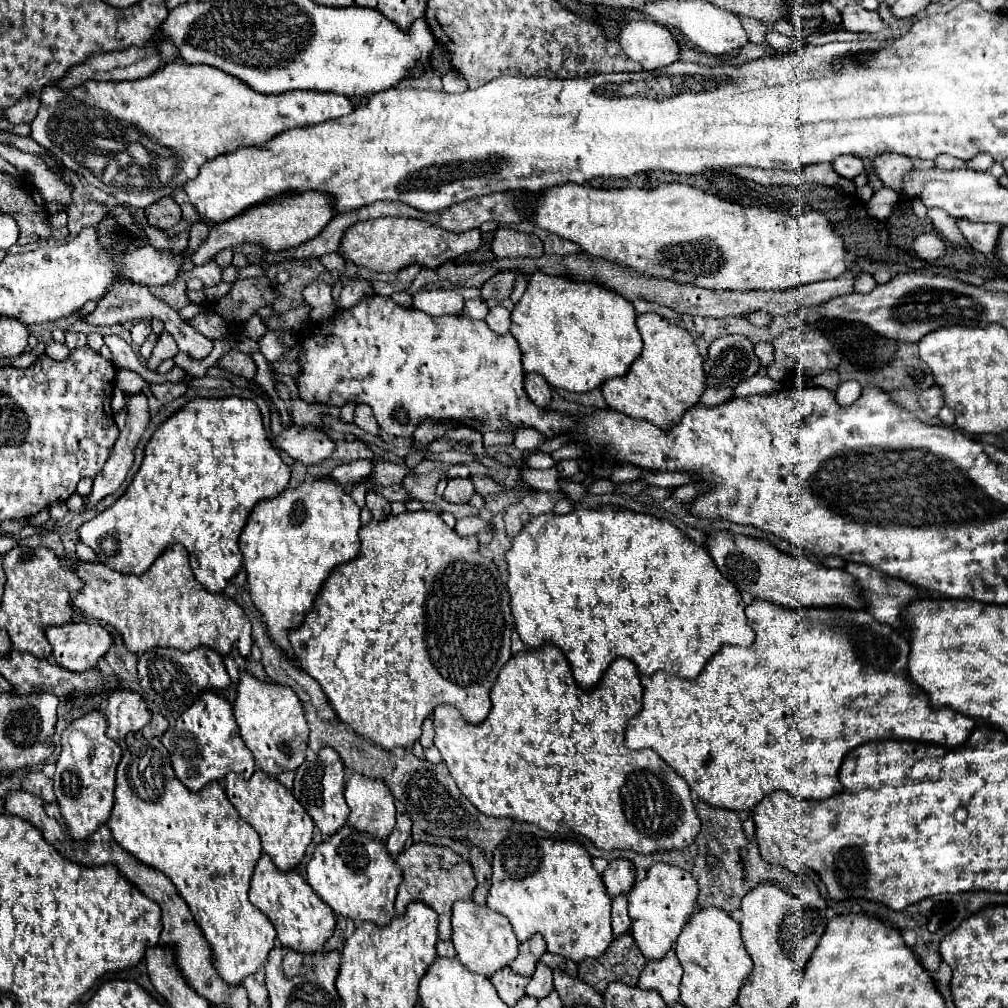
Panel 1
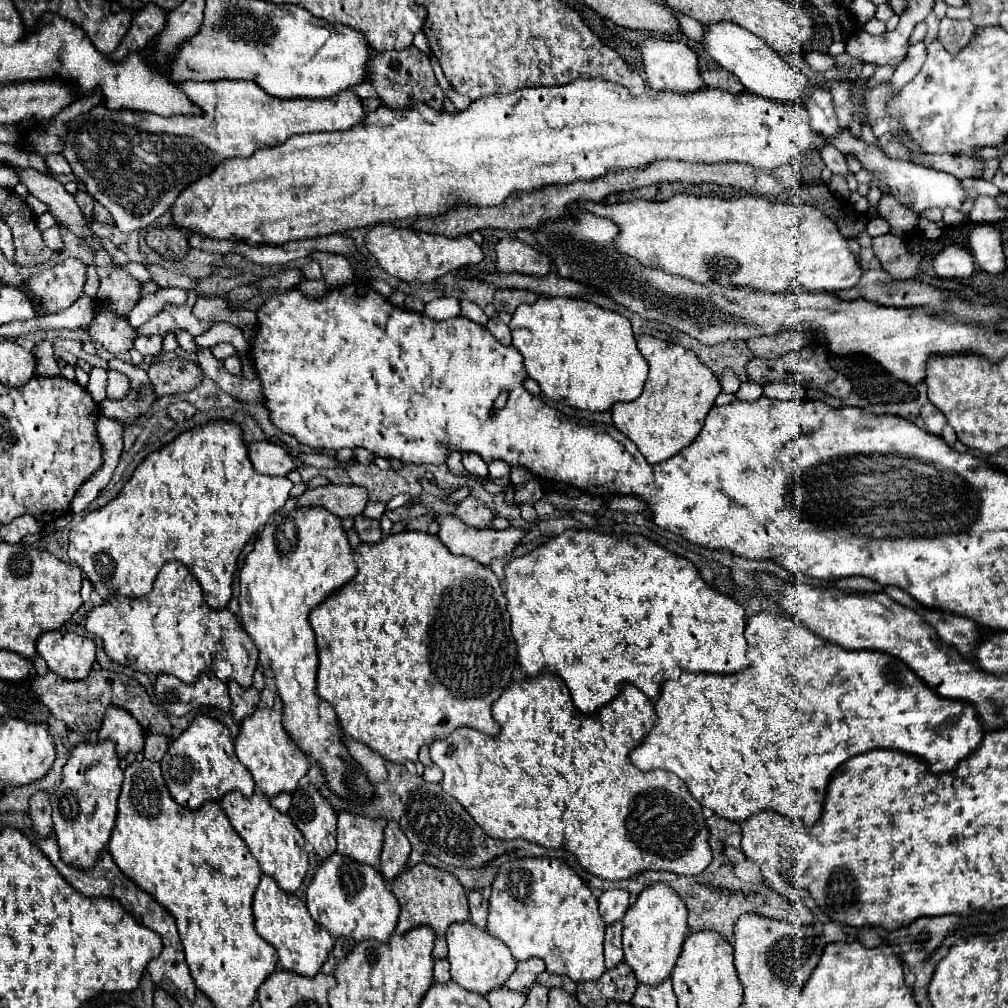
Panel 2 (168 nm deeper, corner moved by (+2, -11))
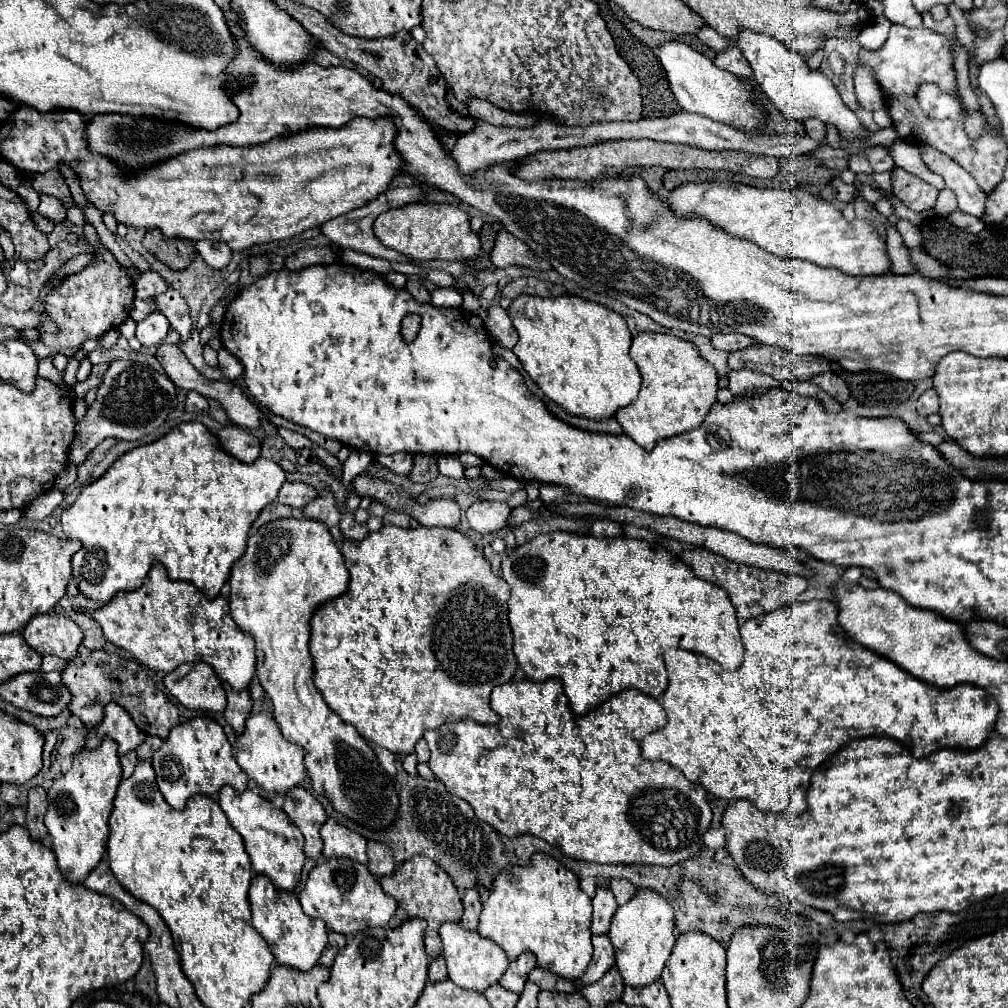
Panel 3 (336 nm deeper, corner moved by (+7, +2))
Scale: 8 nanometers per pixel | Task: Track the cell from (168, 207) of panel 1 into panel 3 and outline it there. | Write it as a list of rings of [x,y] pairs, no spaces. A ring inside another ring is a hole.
[[[156,230],[146,232],[142,244],[150,254],[154,254],[160,262],[164,262],[172,270],[184,270],[186,266],[192,264],[194,256],[196,256],[194,242],[168,240],[168,238],[160,236],[160,232],[156,232]]]

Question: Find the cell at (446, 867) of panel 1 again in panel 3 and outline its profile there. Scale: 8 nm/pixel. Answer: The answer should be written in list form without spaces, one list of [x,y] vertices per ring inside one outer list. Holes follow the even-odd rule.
[[[412,856],[410,860],[406,860],[404,864],[400,864],[392,876],[384,876],[380,878],[380,886],[382,890],[396,898],[398,902],[398,910],[396,914],[390,918],[388,926],[396,928],[402,922],[410,920],[410,918],[422,918],[428,922],[426,928],[426,952],[430,958],[440,956],[442,952],[442,942],[438,936],[438,928],[444,922],[458,922],[462,916],[462,900],[458,894],[458,888],[454,886],[452,878],[434,862],[428,860],[426,856]]]

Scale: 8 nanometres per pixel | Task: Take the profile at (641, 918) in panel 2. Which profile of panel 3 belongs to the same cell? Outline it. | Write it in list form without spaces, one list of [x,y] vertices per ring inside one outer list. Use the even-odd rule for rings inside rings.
[[[636,892],[634,898],[616,910],[610,926],[610,940],[616,954],[616,968],[626,986],[642,988],[656,982],[676,942],[676,924],[672,906],[656,892]]]

